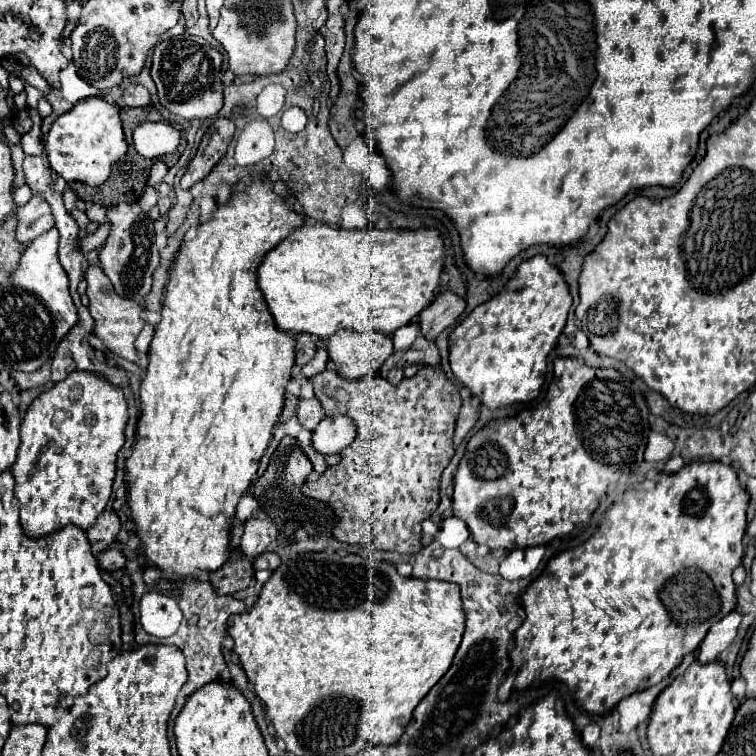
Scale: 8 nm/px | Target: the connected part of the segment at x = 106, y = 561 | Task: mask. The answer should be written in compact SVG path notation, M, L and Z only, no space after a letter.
M107 549L99 555L99 565L107 571L115 571L115 569L123 569L127 563L125 555L119 549Z

